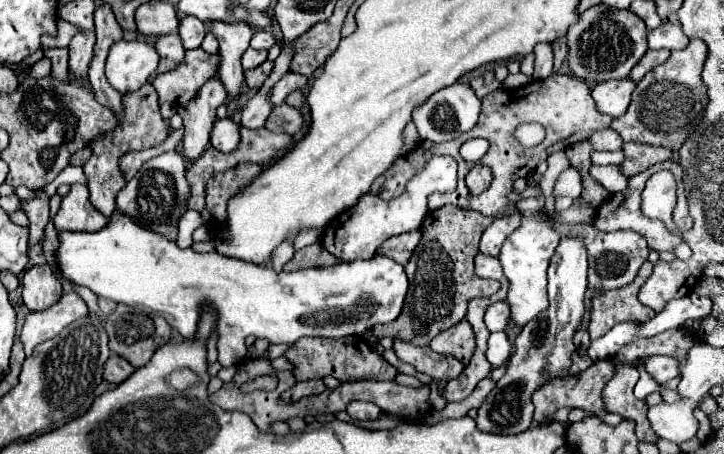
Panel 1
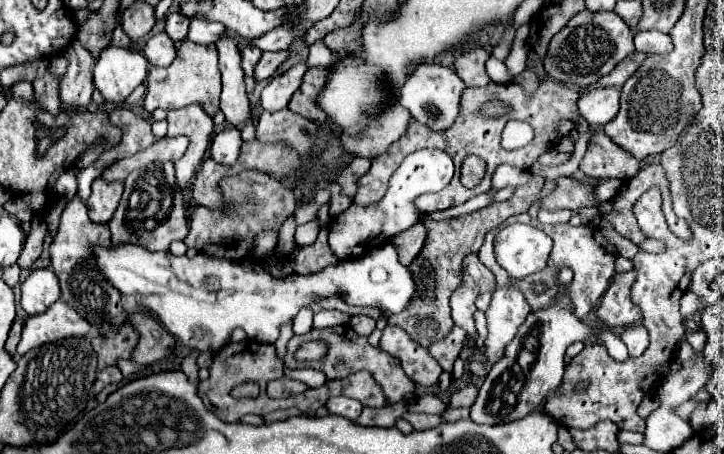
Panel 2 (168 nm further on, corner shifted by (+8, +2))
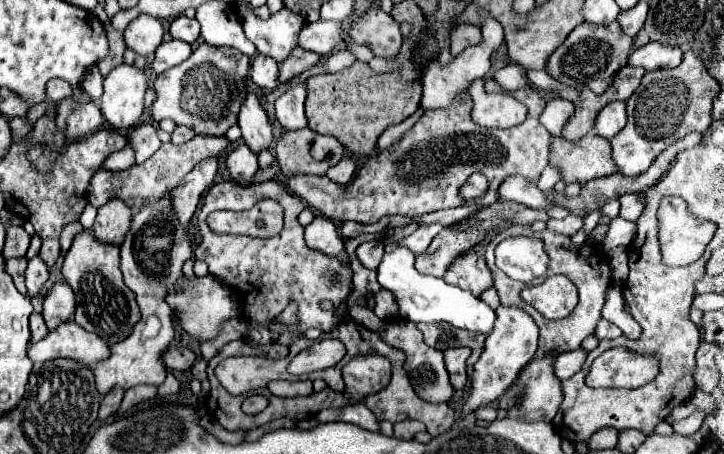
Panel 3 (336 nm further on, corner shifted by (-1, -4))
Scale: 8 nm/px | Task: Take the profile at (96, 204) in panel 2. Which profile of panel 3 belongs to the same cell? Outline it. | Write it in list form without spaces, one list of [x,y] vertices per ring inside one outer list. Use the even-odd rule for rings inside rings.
[[[111,199],[109,203],[105,203],[105,207],[99,209],[93,225],[93,235],[103,243],[121,245],[131,227],[131,219],[133,211],[129,211],[129,207],[125,207],[125,203],[121,203],[119,199]]]

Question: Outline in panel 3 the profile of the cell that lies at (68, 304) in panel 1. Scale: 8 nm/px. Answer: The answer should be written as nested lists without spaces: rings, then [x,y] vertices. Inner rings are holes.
[[[75,321],[63,323],[39,343],[29,347],[29,359],[33,363],[47,363],[51,359],[63,357],[89,365],[91,369],[93,365],[109,359],[109,355],[109,345],[99,335],[79,327]]]

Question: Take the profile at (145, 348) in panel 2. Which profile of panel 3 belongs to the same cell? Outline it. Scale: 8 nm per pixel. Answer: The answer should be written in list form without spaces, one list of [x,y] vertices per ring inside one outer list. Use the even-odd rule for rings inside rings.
[[[169,347],[163,355],[163,361],[169,369],[175,371],[185,371],[195,363],[195,353],[191,349],[183,349],[183,347]]]

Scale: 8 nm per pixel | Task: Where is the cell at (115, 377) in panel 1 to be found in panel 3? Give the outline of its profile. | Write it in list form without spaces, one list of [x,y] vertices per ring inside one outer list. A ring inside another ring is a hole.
[[[115,387],[109,395],[103,397],[103,403],[101,403],[101,407],[99,407],[99,419],[101,419],[101,421],[105,421],[107,417],[111,417],[111,415],[119,409],[119,405],[121,405],[121,401],[123,401],[123,393],[125,393],[125,391],[121,391],[119,387]]]

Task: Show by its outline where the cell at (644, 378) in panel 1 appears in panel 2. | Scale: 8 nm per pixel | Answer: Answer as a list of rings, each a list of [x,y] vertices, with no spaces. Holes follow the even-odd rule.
[[[560,267],[556,271],[556,281],[560,285],[560,291],[552,299],[548,307],[542,307],[526,317],[526,321],[520,325],[516,337],[504,347],[504,355],[500,361],[496,361],[486,377],[486,381],[480,387],[478,399],[470,407],[470,419],[474,423],[486,423],[486,425],[500,425],[500,423],[510,423],[526,417],[540,401],[544,395],[558,387],[564,377],[564,355],[568,345],[576,341],[586,341],[594,333],[606,343],[608,353],[616,361],[628,361],[628,349],[620,337],[616,337],[610,329],[602,329],[600,325],[584,325],[572,307],[572,299],[568,297],[568,287],[572,283],[572,269],[570,267]]]

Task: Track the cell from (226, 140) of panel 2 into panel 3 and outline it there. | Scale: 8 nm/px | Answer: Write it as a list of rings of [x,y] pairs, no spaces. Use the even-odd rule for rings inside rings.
[[[239,145],[235,151],[229,153],[227,157],[227,167],[231,171],[231,177],[239,185],[249,185],[253,175],[257,173],[257,155],[249,151],[249,147]]]

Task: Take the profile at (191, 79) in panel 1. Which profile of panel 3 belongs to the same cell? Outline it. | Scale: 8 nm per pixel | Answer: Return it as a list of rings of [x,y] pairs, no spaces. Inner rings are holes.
[[[201,43],[189,59],[185,59],[181,65],[171,67],[169,71],[157,75],[155,79],[155,93],[157,99],[153,103],[153,119],[163,121],[171,119],[175,125],[187,125],[191,127],[197,135],[225,135],[231,125],[237,123],[239,107],[245,101],[245,91],[247,91],[247,73],[249,73],[249,57],[239,53],[233,47],[213,47],[207,43]]]

